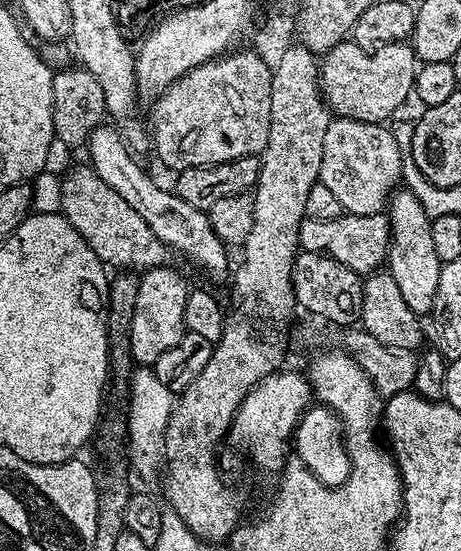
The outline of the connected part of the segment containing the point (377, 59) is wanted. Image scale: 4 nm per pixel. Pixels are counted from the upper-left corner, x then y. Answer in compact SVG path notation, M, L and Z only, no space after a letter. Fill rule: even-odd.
M346 40L335 44L330 50L326 50L320 59L319 85L321 96L324 98L326 106L338 118L385 124L390 121L388 118L414 93L413 80L418 65L419 62L414 57L412 45L408 41L387 44L377 50L368 51L359 48L356 42Z

